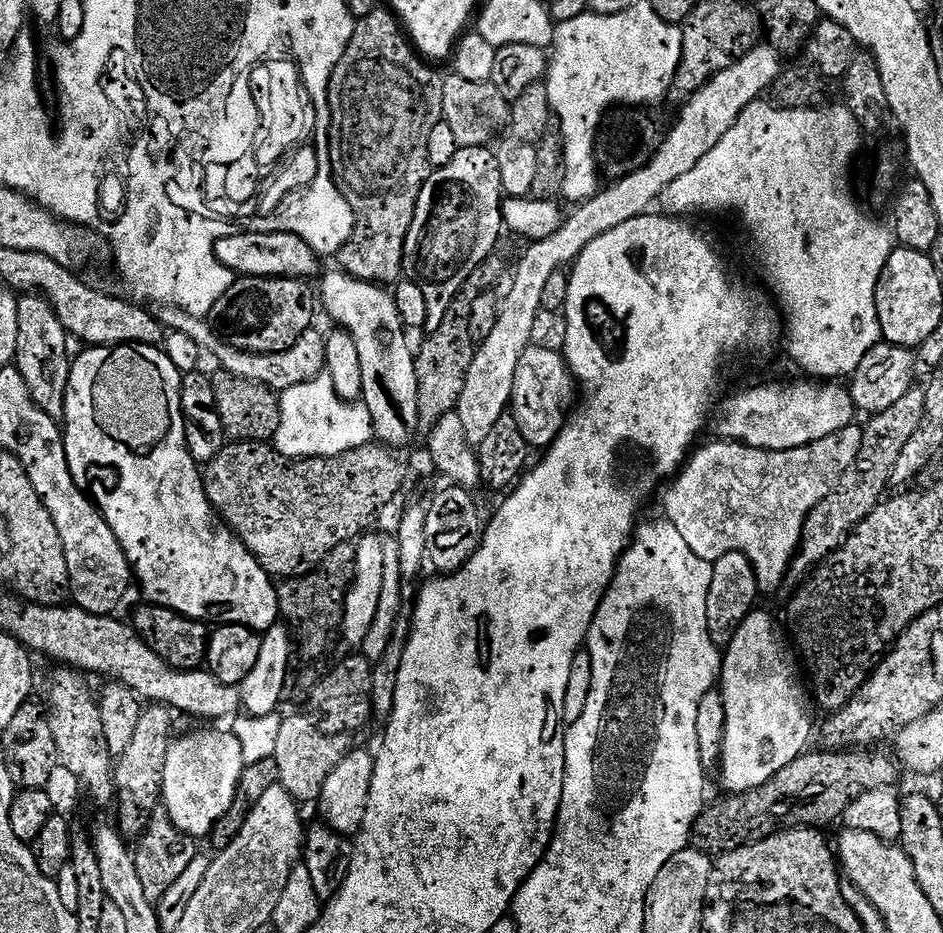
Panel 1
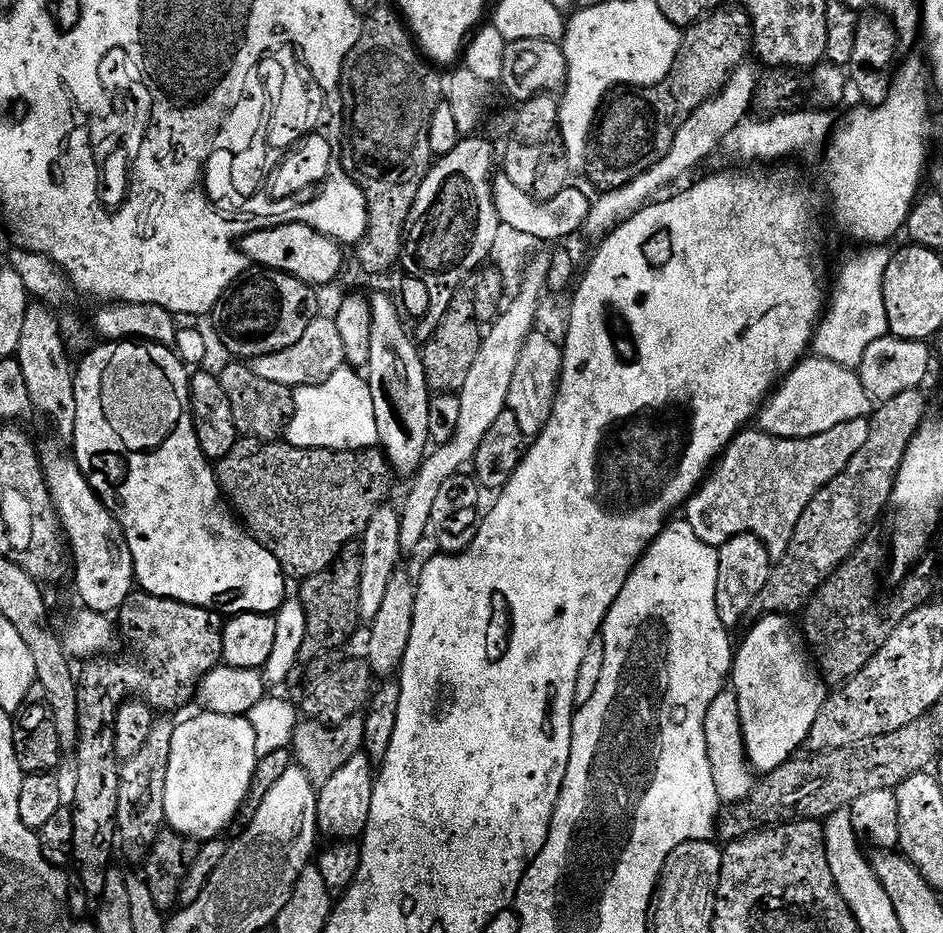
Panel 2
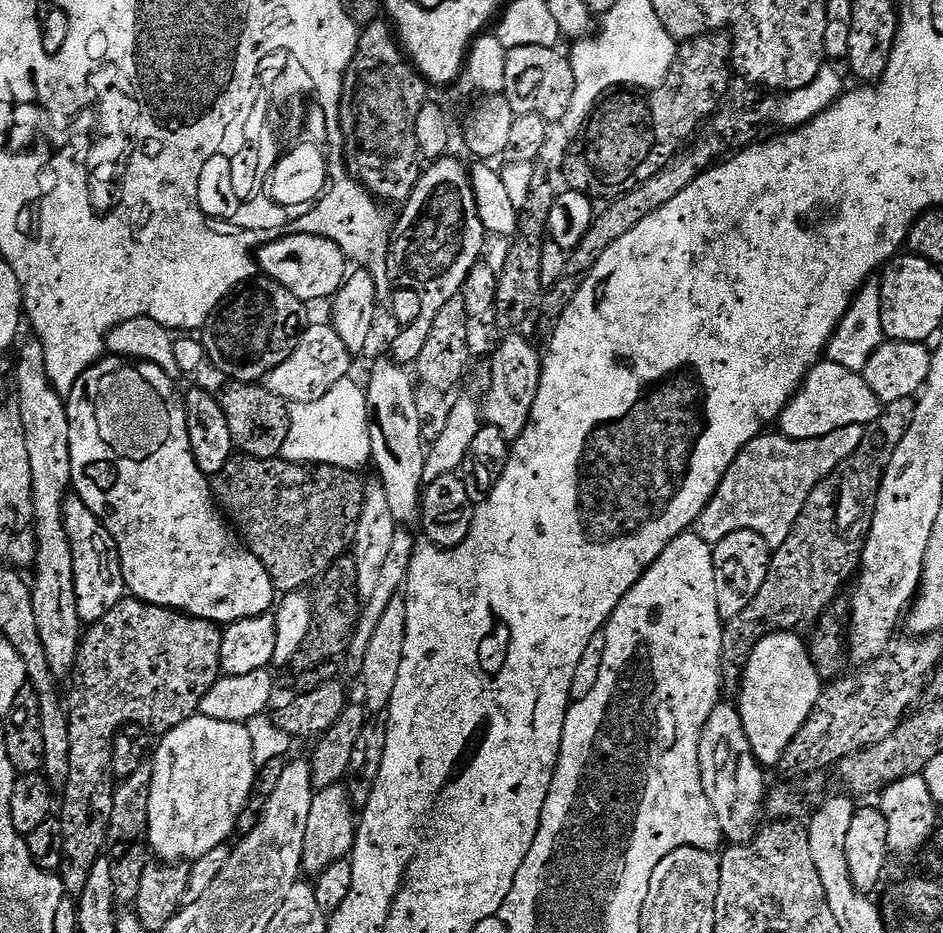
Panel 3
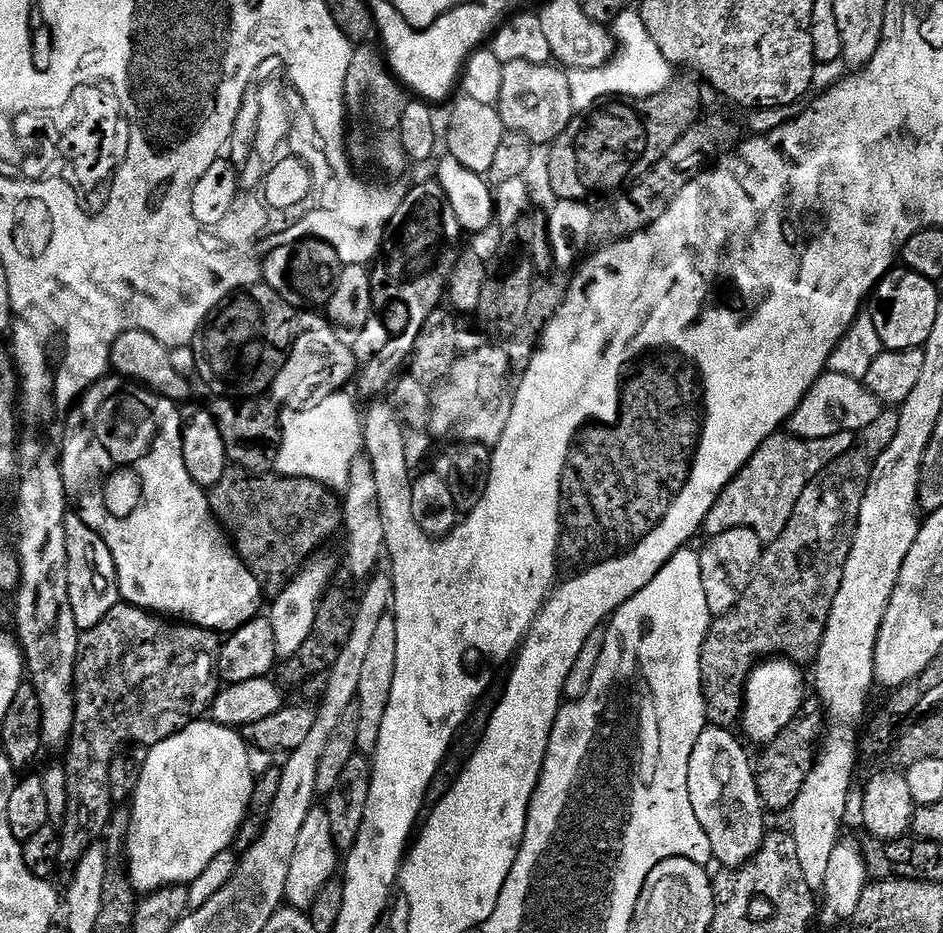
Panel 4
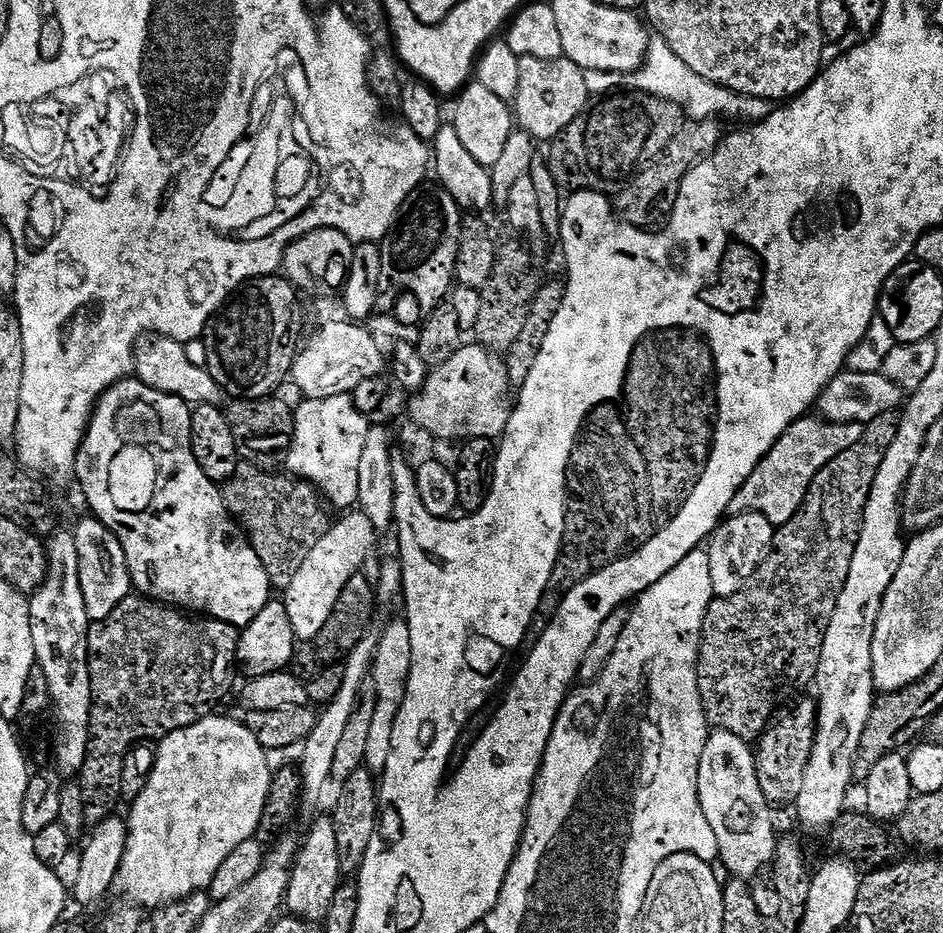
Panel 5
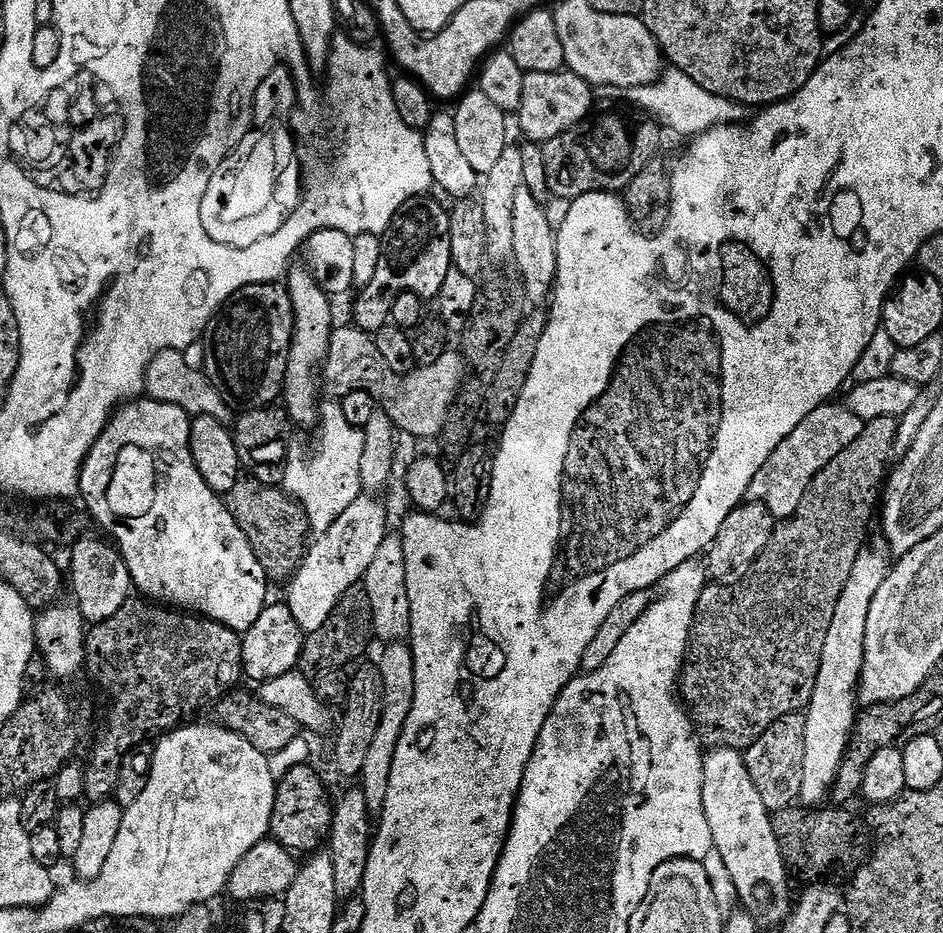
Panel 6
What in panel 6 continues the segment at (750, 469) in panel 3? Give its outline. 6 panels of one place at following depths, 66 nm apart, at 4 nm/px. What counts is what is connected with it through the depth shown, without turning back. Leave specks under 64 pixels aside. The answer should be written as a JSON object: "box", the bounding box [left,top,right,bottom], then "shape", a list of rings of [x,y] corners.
{"box":[747,402,866,522],"shape":[[[829,402],[823,404],[818,410],[814,410],[804,421],[794,429],[770,454],[766,466],[758,470],[754,482],[750,482],[747,499],[757,504],[764,504],[770,510],[770,514],[777,521],[783,522],[789,516],[793,516],[802,506],[802,498],[814,482],[814,478],[827,466],[838,454],[842,454],[853,442],[860,437],[866,421],[858,418],[843,403]]]}

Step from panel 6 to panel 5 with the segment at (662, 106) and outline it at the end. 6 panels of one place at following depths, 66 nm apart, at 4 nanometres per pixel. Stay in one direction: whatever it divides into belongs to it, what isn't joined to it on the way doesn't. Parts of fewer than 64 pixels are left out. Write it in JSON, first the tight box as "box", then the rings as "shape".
{"box":[648,42,765,126],"shape":[[[663,42],[651,45],[650,56],[657,60],[655,65],[659,71],[656,76],[648,76],[650,87],[653,89],[648,94],[660,96],[663,100],[677,104],[689,121],[719,120],[728,122],[728,120],[733,120],[736,126],[751,126],[759,124],[765,118],[765,101],[732,92],[728,88],[715,85],[714,82],[706,82],[706,78],[694,74],[694,70],[690,70],[690,66],[686,66],[686,62],[678,60],[670,50],[670,46],[666,46]]]}

